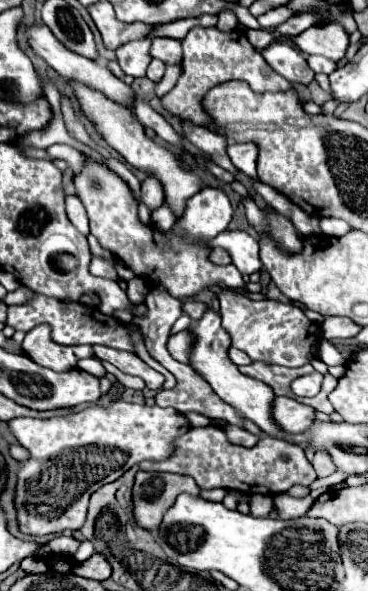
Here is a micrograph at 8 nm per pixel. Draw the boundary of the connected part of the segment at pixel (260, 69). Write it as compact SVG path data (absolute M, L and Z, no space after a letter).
M197 26L197 28L189 30L189 34L183 40L183 72L181 72L175 88L163 96L163 106L167 110L171 110L175 116L179 116L181 120L187 118L197 126L205 126L205 128L213 130L211 118L201 108L201 98L215 84L227 82L233 78L243 78L257 92L265 92L265 90L279 92L279 90L291 88L291 82L287 82L281 76L277 76L277 82L269 82L271 70L267 68L261 52L247 40L245 34L237 34L237 32L225 34L225 32L219 32L217 28Z

